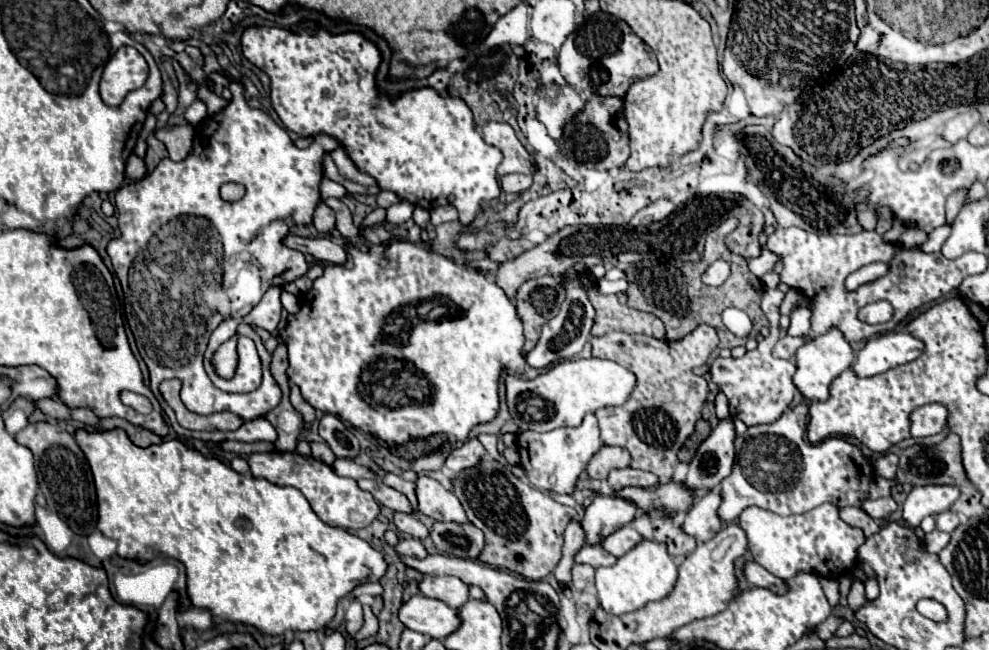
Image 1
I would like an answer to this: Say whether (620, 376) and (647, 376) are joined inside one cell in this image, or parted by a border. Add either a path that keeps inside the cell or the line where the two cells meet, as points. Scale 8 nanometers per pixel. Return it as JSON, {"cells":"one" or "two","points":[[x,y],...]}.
{"cells":"two","points":[[599,359],[614,361],[614,363],[626,367],[626,369],[629,369],[636,375],[636,387],[634,387],[632,394],[623,404]]}

